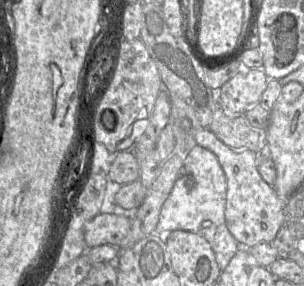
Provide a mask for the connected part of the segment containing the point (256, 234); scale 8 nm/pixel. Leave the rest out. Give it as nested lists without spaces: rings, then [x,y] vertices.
[[[209,128],[194,132],[194,139],[200,145],[216,155],[227,179],[225,205],[225,221],[229,232],[239,242],[239,249],[250,249],[259,243],[272,243],[284,220],[286,200],[278,196],[273,186],[261,177],[255,162],[255,152],[252,150],[235,150],[224,144]]]

